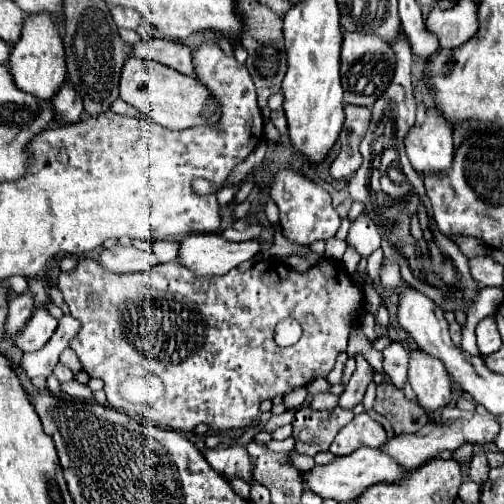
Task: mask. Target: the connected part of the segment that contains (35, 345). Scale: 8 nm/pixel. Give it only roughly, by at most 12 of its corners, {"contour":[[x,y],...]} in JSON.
{"contour":[[46,307],[34,309],[24,333],[16,337],[22,351],[36,351],[52,337],[58,321]]}

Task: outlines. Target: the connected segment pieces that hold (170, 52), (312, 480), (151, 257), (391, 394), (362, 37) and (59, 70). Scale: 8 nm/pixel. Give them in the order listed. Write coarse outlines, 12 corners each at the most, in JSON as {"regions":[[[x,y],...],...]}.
{"regions":[[[168,37],[134,45],[134,57],[194,75],[192,49]],[[360,447],[304,473],[304,489],[348,503],[410,471]],[[114,245],[100,255],[112,273],[142,273],[158,263],[154,251]],[[376,385],[374,411],[396,435],[416,433],[428,415],[402,389]],[[344,33],[344,103],[372,107],[394,77],[392,47]],[[30,15],[8,69],[24,93],[48,101],[66,81],[60,27]]]}

